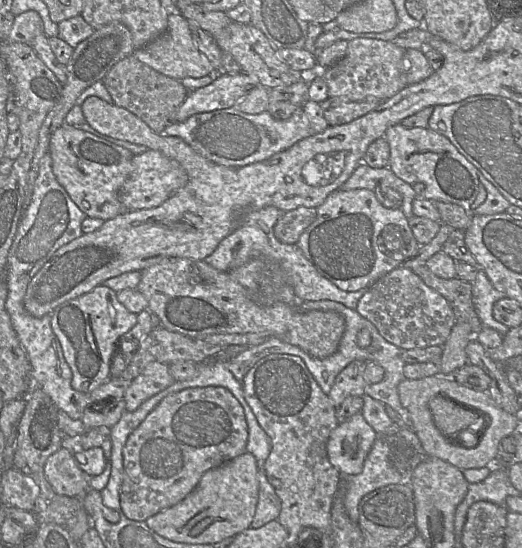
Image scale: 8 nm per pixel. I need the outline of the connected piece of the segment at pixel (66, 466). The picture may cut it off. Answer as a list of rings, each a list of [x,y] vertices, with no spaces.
[[[64,447],[48,457],[44,465],[44,473],[54,491],[60,495],[82,499],[90,489],[89,477]]]

